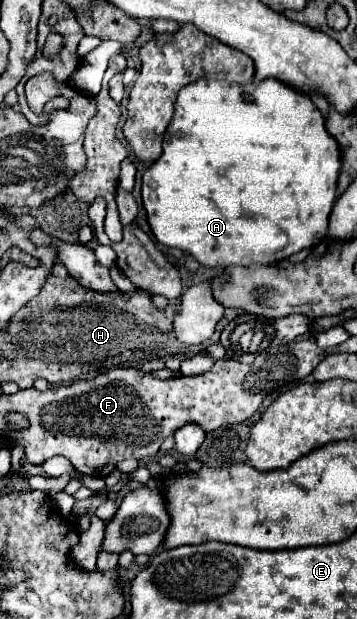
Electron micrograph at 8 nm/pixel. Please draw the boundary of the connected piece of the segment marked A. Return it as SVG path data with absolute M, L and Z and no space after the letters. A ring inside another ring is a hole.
M199 79L177 95L163 153L143 173L143 207L155 239L189 253L203 267L269 265L327 237L339 171L341 149L327 133L325 117L303 91L293 91L277 79L247 85Z

